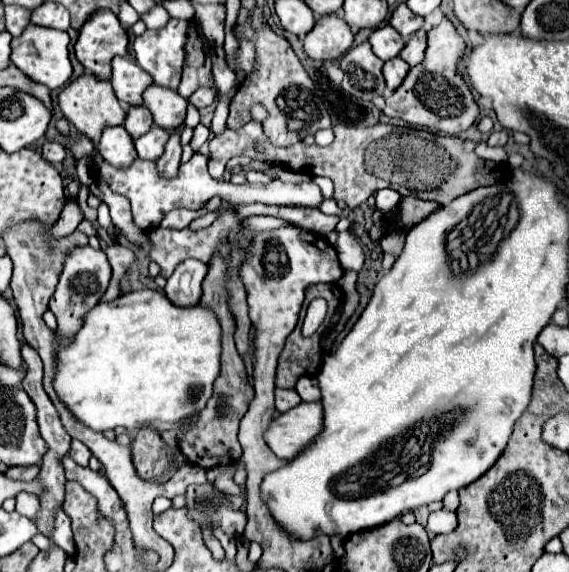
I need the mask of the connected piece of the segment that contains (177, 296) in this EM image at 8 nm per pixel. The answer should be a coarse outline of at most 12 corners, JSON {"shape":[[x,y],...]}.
{"shape":[[185,259],[167,279],[177,307],[197,305],[207,265]]}

